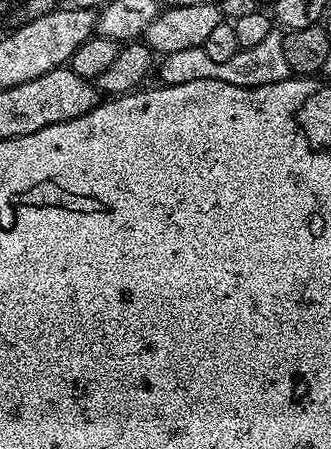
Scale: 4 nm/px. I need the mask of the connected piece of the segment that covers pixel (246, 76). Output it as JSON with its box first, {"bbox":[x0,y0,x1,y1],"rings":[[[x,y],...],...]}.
{"bbox":[157,29,292,89],"rings":[[[273,29],[269,34],[265,35],[262,42],[258,42],[254,47],[247,47],[239,49],[236,55],[232,58],[225,60],[222,63],[217,63],[215,59],[211,59],[205,53],[203,47],[201,48],[189,48],[188,50],[177,51],[166,54],[162,58],[161,69],[157,73],[160,73],[160,80],[167,85],[180,85],[181,83],[191,83],[198,79],[217,79],[219,82],[230,83],[237,87],[249,87],[252,89],[257,86],[268,86],[269,83],[286,81],[292,74],[291,68],[286,62],[285,51],[283,47],[283,33],[280,30]]]}

